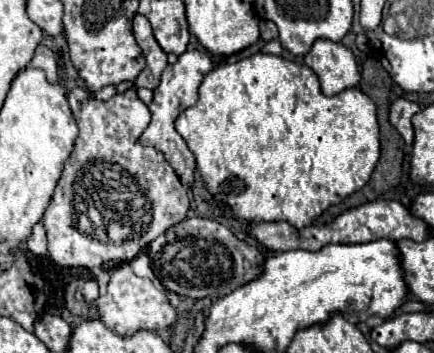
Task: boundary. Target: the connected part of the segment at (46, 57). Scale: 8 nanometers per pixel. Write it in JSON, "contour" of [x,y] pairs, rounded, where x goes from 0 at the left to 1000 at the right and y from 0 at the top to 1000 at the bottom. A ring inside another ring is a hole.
{"contour":[[[92,125],[85,130],[81,156],[76,156],[76,173],[67,184],[81,190],[81,195],[99,195],[113,235],[124,238],[136,229],[129,198],[129,156],[104,127]]]}

